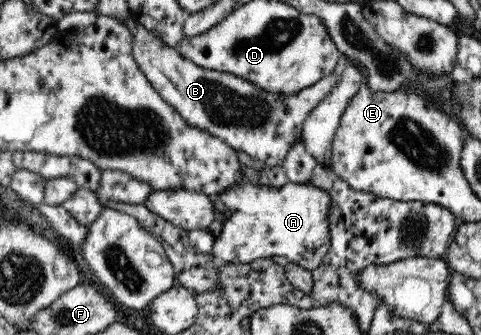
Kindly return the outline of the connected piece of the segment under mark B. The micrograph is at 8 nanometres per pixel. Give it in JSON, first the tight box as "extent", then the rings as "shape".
{"extent":[125,18,352,167],"shape":[[[133,18],[125,25],[132,32],[135,61],[161,98],[174,106],[191,126],[210,132],[231,148],[242,150],[253,160],[265,162],[267,167],[282,166],[289,150],[299,142],[308,114],[337,84],[339,72],[352,64],[347,56],[342,55],[335,72],[321,78],[317,84],[294,95],[273,95],[233,74],[204,70],[184,60],[177,49],[166,45],[155,32],[147,30]]]}

